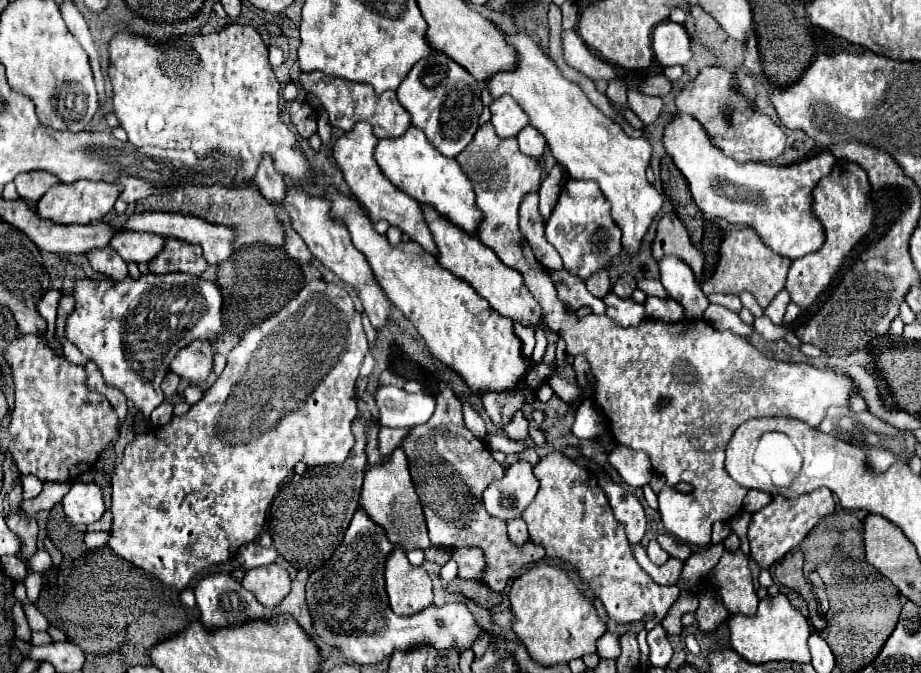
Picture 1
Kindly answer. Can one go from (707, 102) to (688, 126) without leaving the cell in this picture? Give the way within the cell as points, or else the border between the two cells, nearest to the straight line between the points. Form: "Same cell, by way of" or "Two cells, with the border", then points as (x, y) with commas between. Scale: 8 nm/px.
Two cells, with the border (677, 112), (695, 117), (712, 138), (715, 148), (721, 149), (726, 154), (726, 157), (732, 158), (738, 163), (762, 162)

